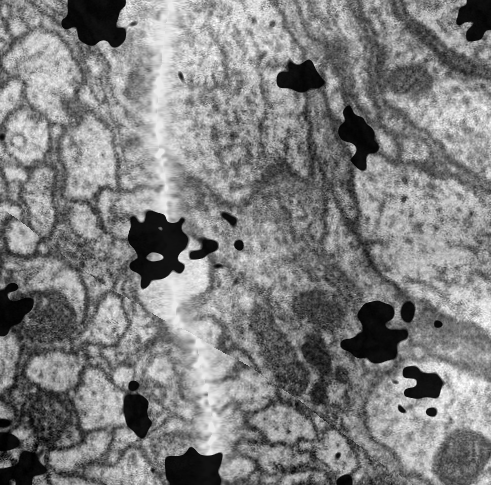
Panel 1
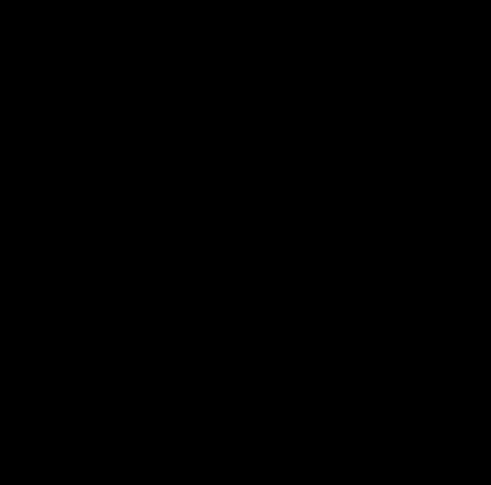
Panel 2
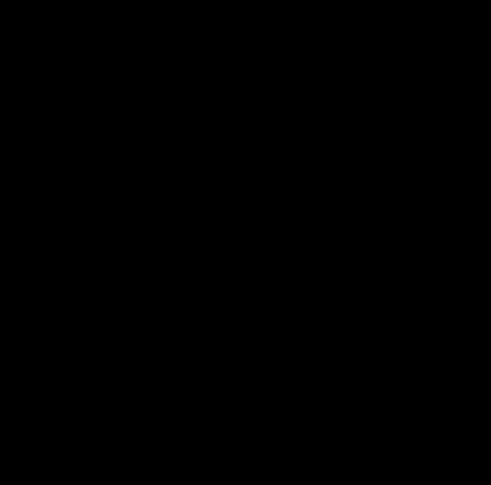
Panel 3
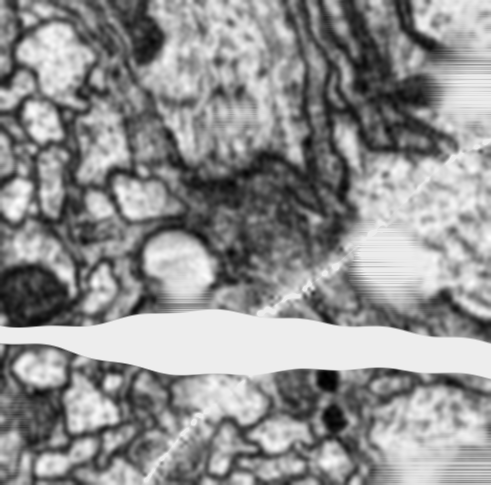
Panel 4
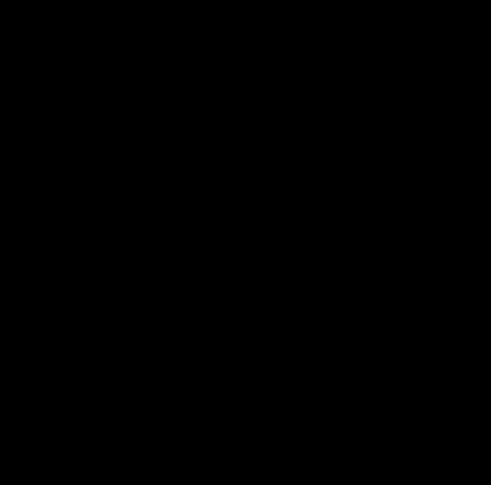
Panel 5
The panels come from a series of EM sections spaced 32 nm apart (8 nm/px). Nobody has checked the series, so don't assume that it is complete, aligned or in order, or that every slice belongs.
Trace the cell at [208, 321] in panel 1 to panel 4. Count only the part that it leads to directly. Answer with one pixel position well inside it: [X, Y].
[203, 391]

